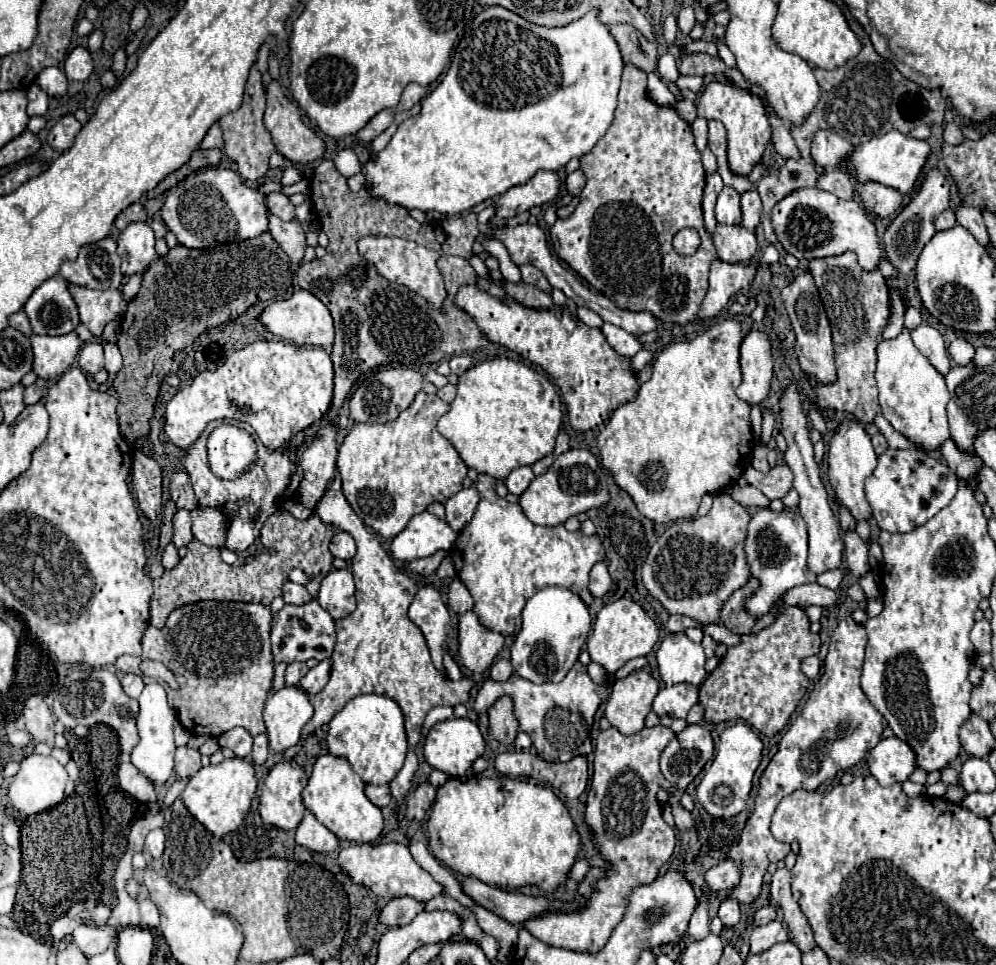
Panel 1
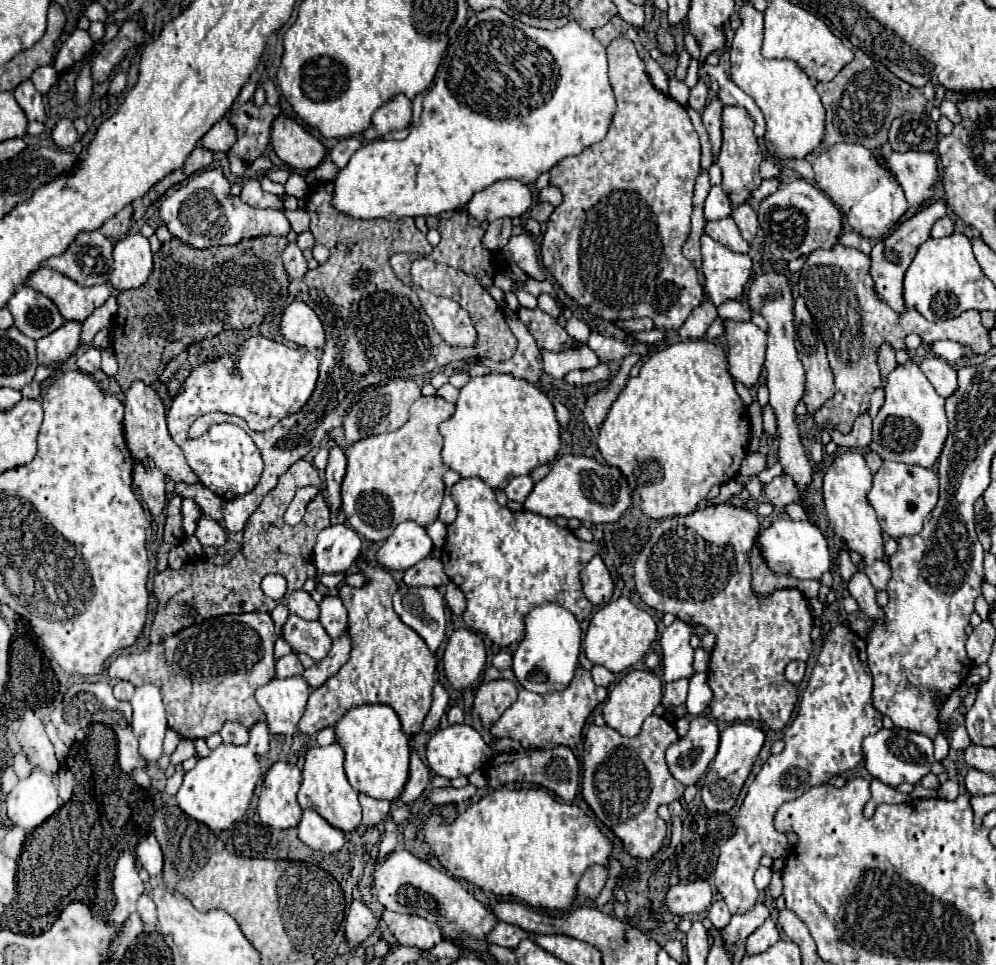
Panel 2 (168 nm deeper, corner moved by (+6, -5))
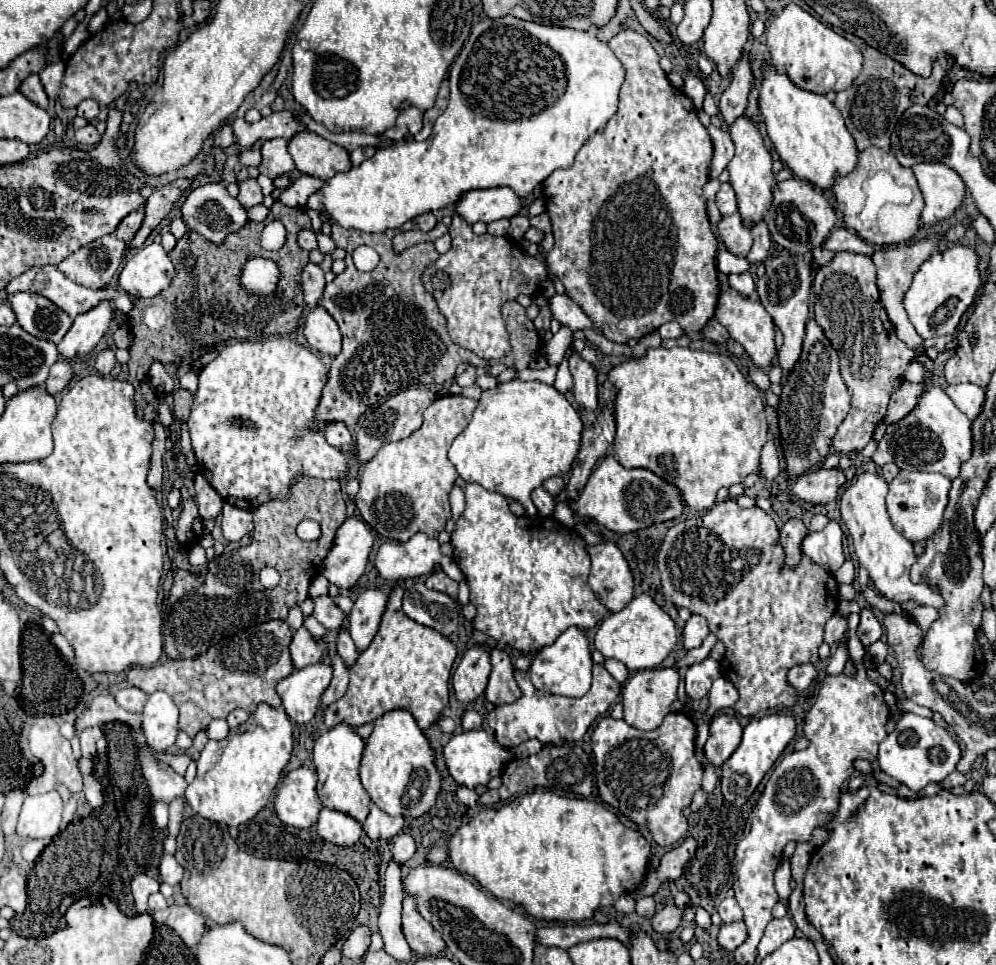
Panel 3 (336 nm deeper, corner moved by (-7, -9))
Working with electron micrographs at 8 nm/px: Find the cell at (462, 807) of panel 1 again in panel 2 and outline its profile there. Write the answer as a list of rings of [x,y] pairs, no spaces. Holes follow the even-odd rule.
[[[545,788],[495,790],[483,796],[477,804],[469,806],[465,814],[459,814],[449,826],[439,820],[429,820],[425,824],[425,840],[431,844],[433,854],[451,876],[463,878],[479,886],[483,892],[515,896],[531,908],[561,912],[567,910],[577,896],[577,882],[583,872],[593,864],[607,866],[613,852],[613,842],[597,828],[593,818],[589,818],[577,804],[557,802]]]

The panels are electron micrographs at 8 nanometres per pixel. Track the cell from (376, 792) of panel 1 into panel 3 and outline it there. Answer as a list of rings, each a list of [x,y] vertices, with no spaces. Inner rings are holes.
[[[372,802],[370,804],[370,814],[368,814],[368,818],[366,818],[366,822],[362,826],[364,826],[364,832],[372,840],[386,840],[386,838],[394,838],[402,830],[404,818],[402,816],[390,816],[390,814],[382,812]]]

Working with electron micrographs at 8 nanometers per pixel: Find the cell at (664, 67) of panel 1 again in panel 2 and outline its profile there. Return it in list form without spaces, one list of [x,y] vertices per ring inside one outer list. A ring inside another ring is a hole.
[[[671,78],[669,96],[671,96],[671,98],[675,98],[679,104],[683,104],[683,106],[685,106],[685,104],[687,104],[687,98],[689,98],[689,88],[685,86],[685,82]]]

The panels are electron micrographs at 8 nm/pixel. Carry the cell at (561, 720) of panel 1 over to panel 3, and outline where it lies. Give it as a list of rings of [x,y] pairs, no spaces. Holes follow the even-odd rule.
[[[594,666],[592,670],[592,688],[582,696],[582,698],[566,698],[566,696],[554,696],[554,694],[544,694],[534,688],[530,682],[528,674],[522,670],[514,670],[514,678],[518,686],[522,688],[522,698],[516,700],[514,704],[504,704],[496,706],[488,714],[488,726],[494,730],[498,744],[506,748],[514,748],[520,742],[526,740],[540,740],[542,744],[554,744],[560,746],[564,742],[580,742],[592,722],[604,714],[612,702],[620,696],[620,684],[606,672],[604,666]]]

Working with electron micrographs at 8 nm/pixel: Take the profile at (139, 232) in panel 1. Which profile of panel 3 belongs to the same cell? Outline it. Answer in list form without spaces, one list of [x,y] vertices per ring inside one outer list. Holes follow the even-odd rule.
[[[156,242],[144,244],[132,254],[118,276],[118,284],[134,298],[152,298],[170,286],[174,278],[174,266]]]

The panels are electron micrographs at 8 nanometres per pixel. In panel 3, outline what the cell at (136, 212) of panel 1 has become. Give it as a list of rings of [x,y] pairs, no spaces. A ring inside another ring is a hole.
[[[134,210],[134,212],[130,212],[120,224],[118,224],[118,228],[116,228],[116,236],[120,238],[120,240],[124,240],[126,244],[130,244],[132,242],[132,238],[134,238],[134,234],[140,230],[140,226],[142,226],[142,220],[144,220],[144,210]]]

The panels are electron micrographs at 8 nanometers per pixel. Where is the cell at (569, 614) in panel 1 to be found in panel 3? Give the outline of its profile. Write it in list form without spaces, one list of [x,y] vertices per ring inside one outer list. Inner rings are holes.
[[[578,626],[568,628],[564,634],[560,634],[560,638],[550,644],[544,646],[536,658],[532,660],[530,666],[530,680],[532,684],[540,690],[540,692],[548,692],[548,694],[556,694],[556,696],[584,696],[590,690],[590,680],[592,680],[592,656],[590,656],[590,642],[584,634],[584,630],[580,630]]]

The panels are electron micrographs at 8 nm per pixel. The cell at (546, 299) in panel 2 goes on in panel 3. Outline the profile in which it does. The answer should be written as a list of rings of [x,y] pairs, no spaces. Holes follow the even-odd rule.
[[[560,326],[560,330],[546,342],[546,356],[550,366],[560,366],[568,346],[572,344],[572,330],[568,326]]]

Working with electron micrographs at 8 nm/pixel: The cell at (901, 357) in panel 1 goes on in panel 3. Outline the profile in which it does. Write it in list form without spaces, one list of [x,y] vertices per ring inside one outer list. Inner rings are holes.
[[[930,386],[922,392],[920,404],[910,414],[906,414],[906,418],[886,428],[884,438],[878,442],[878,448],[872,454],[872,460],[878,466],[894,462],[898,468],[906,470],[940,472],[952,480],[960,474],[960,464],[968,460],[972,452],[970,424],[970,418],[954,406],[940,386]]]

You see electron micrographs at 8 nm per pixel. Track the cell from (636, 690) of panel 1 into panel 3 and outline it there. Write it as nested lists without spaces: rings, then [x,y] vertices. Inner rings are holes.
[[[654,668],[654,670],[642,670],[642,672],[636,672],[636,676],[632,676],[626,684],[624,684],[624,690],[622,690],[622,704],[624,704],[624,722],[638,728],[638,730],[656,730],[664,716],[670,712],[670,706],[672,702],[678,698],[676,690],[678,690],[678,682],[680,682],[680,676],[674,668]]]

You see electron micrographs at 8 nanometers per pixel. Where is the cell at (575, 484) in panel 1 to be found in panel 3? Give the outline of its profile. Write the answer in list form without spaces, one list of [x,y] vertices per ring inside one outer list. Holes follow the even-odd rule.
[[[606,456],[600,462],[600,466],[594,468],[586,486],[578,492],[578,498],[574,502],[570,502],[570,498],[566,498],[566,488],[558,496],[554,496],[554,502],[556,504],[564,502],[570,506],[570,510],[574,514],[588,516],[596,524],[600,524],[612,532],[622,532],[622,534],[646,528],[656,522],[678,518],[684,510],[680,492],[672,484],[664,482],[662,478],[658,478],[656,474],[652,474],[650,470],[644,470],[644,468],[626,470],[620,466],[620,462],[614,456]]]

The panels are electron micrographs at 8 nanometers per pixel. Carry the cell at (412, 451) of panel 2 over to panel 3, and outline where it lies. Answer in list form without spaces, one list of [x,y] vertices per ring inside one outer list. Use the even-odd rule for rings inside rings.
[[[464,396],[436,398],[424,410],[424,424],[420,430],[404,440],[388,442],[362,466],[360,490],[354,504],[374,532],[390,540],[406,542],[416,532],[434,538],[446,528],[446,520],[452,516],[448,494],[458,478],[456,468],[446,454],[454,438],[464,432],[468,420],[472,420],[474,408],[476,402]]]

